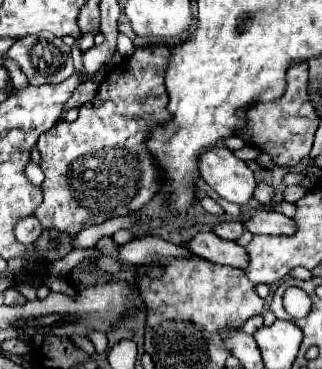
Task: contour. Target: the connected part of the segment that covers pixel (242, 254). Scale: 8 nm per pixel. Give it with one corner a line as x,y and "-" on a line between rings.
201,232
197,234
193,240
183,244
187,250
191,250
193,254
213,262
213,264
221,264
221,266
247,266
247,252
243,246
239,246
237,242
225,242
219,236
215,236
213,232

